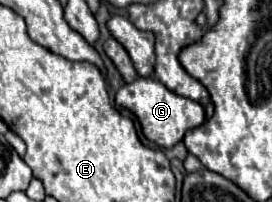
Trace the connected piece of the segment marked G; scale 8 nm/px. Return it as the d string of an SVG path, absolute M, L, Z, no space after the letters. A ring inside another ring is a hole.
M137 77L133 83L123 85L117 91L115 101L117 101L117 105L129 109L137 117L141 131L149 141L153 141L165 149L179 143L189 129L195 129L205 123L205 107L199 101L181 97L151 77Z

